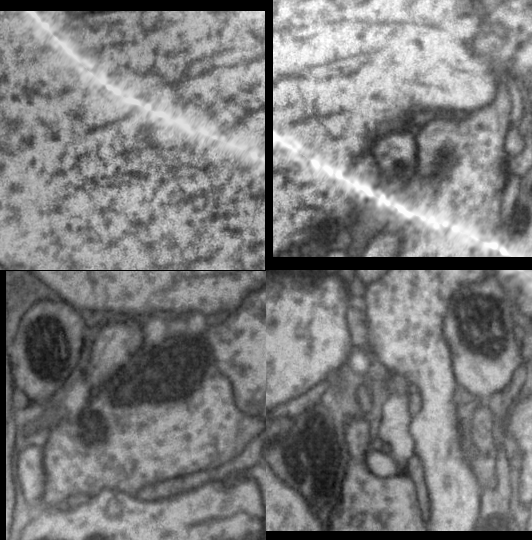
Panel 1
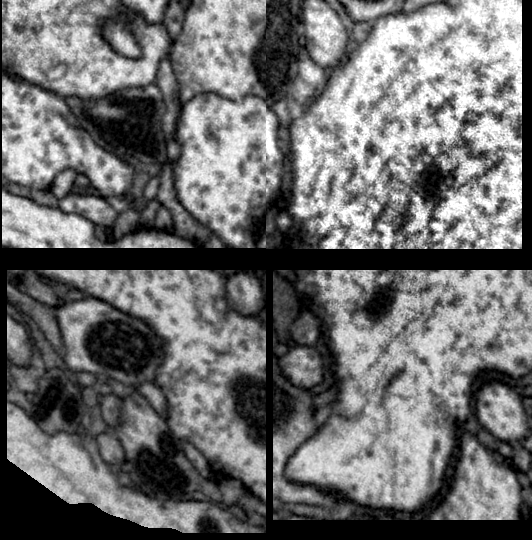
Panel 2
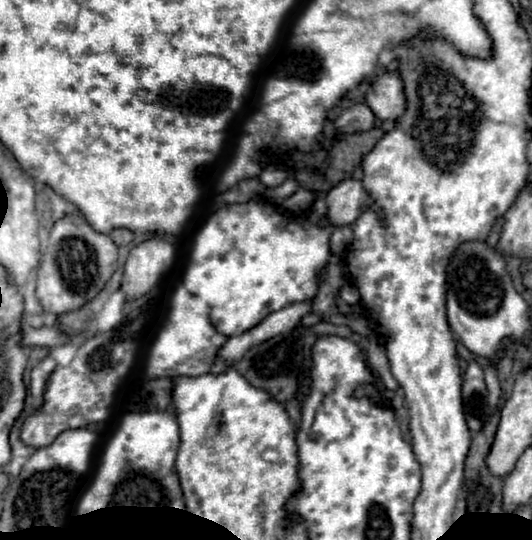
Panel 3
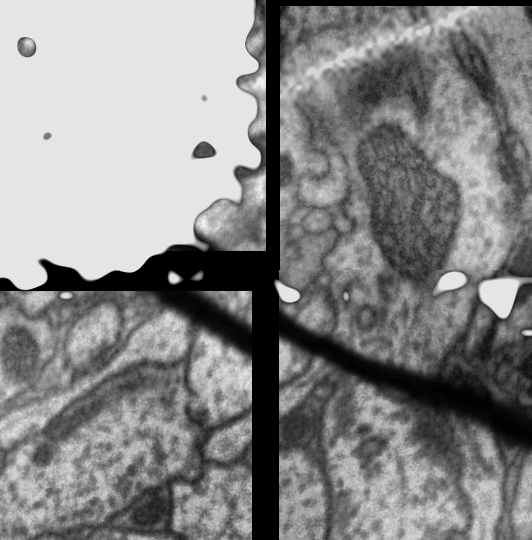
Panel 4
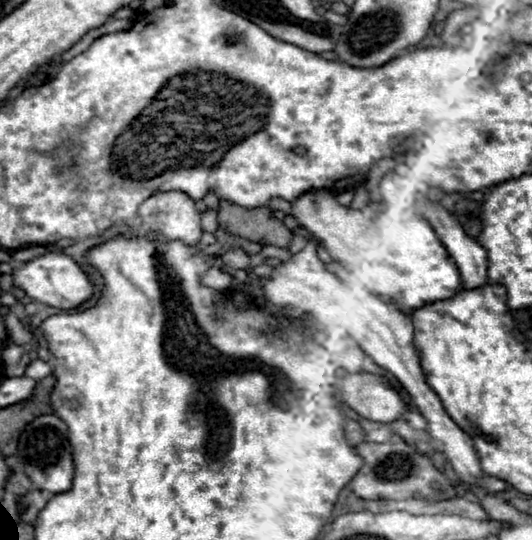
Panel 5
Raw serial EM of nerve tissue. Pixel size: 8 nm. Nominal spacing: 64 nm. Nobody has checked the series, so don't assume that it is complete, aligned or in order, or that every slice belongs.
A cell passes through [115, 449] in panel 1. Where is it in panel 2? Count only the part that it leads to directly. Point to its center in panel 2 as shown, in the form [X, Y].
[244, 31]

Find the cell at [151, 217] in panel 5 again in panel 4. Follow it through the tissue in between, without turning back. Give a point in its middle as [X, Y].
[333, 191]

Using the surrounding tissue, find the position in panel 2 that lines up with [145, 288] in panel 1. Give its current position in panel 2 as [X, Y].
[350, 87]

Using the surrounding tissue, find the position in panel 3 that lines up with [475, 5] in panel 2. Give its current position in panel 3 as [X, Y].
[29, 155]

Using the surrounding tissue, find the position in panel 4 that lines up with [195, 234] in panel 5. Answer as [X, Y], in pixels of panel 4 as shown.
[294, 205]

